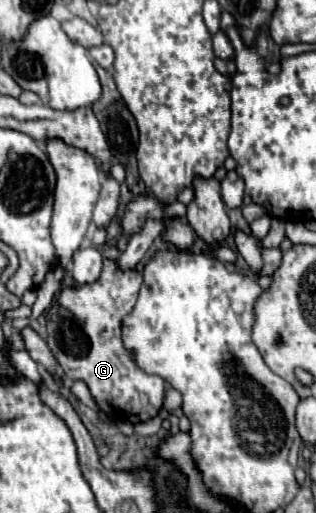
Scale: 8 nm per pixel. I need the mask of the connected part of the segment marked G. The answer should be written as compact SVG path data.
M105 259L103 273L95 283L63 289L55 305L47 311L47 345L57 357L65 377L83 381L97 407L115 423L127 421L135 425L153 419L163 407L165 397L163 379L141 371L121 341L121 319L133 311L141 281L143 277L137 269L121 273L115 261Z

